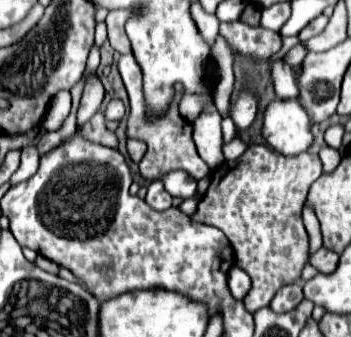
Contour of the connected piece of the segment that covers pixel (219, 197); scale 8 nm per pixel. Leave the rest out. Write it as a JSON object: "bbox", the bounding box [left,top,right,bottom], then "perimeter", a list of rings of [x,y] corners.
{"bbox":[191,144,323,314],"perimeter":[[[251,144],[237,160],[225,162],[219,170],[213,172],[209,190],[201,198],[201,204],[197,204],[199,208],[191,216],[191,220],[199,224],[211,224],[223,230],[229,242],[233,244],[237,266],[243,268],[253,282],[253,288],[243,300],[245,308],[251,314],[257,312],[259,308],[265,308],[281,286],[293,284],[301,278],[301,270],[307,264],[307,252],[309,252],[309,236],[301,220],[301,210],[309,186],[321,174],[323,174],[323,166],[317,154],[303,152],[303,156],[281,156],[279,152],[275,152],[265,144]]]}

